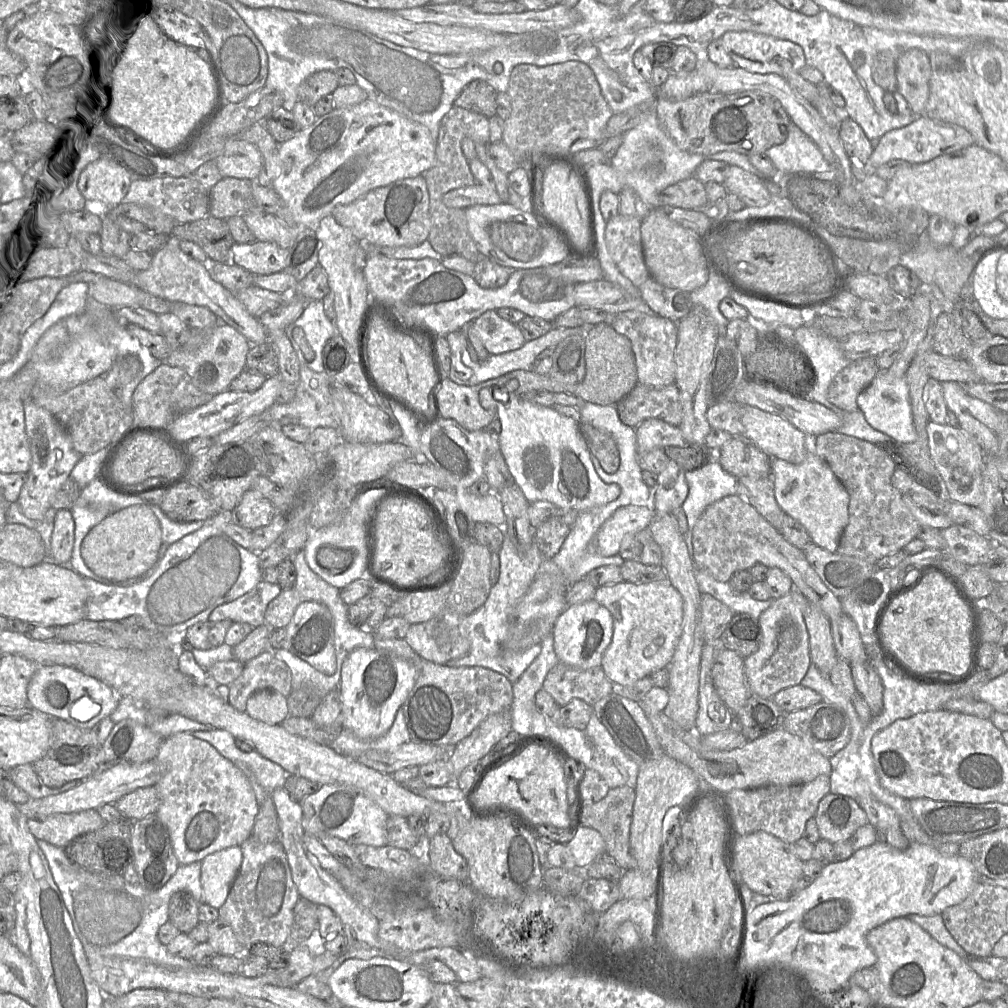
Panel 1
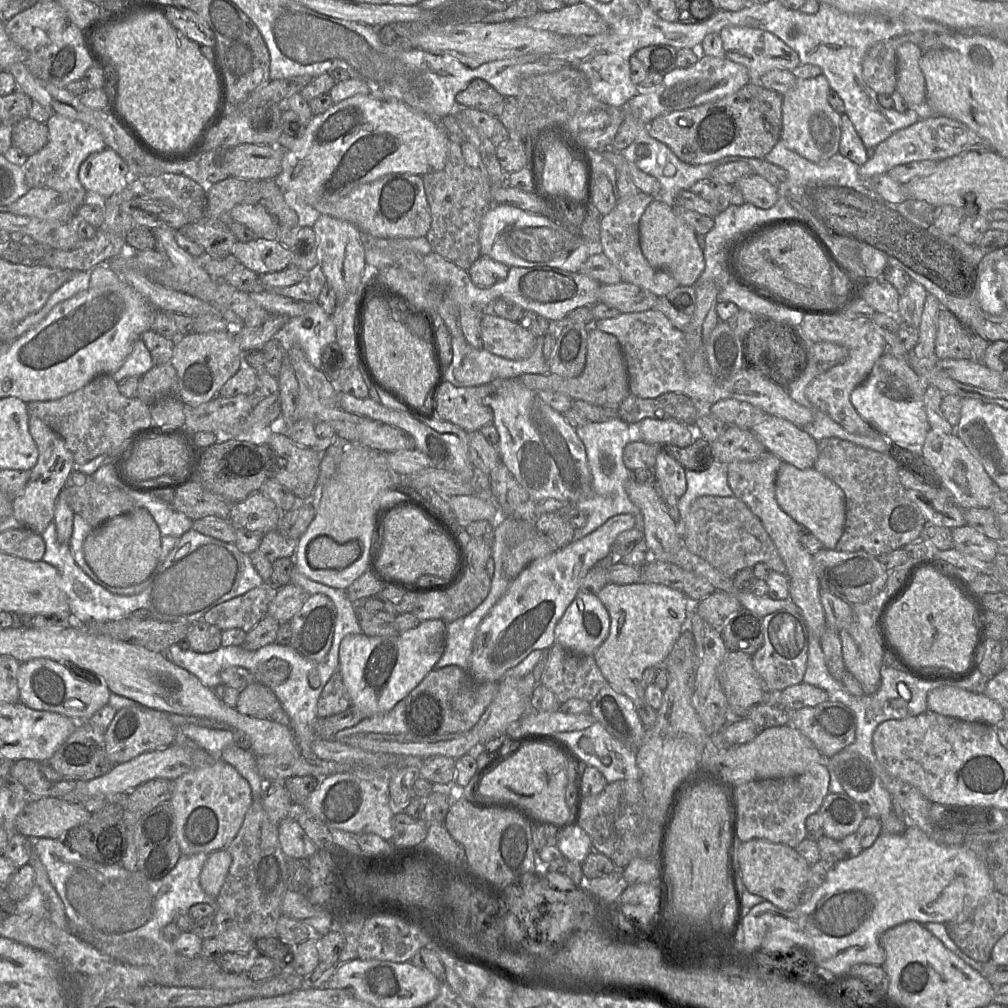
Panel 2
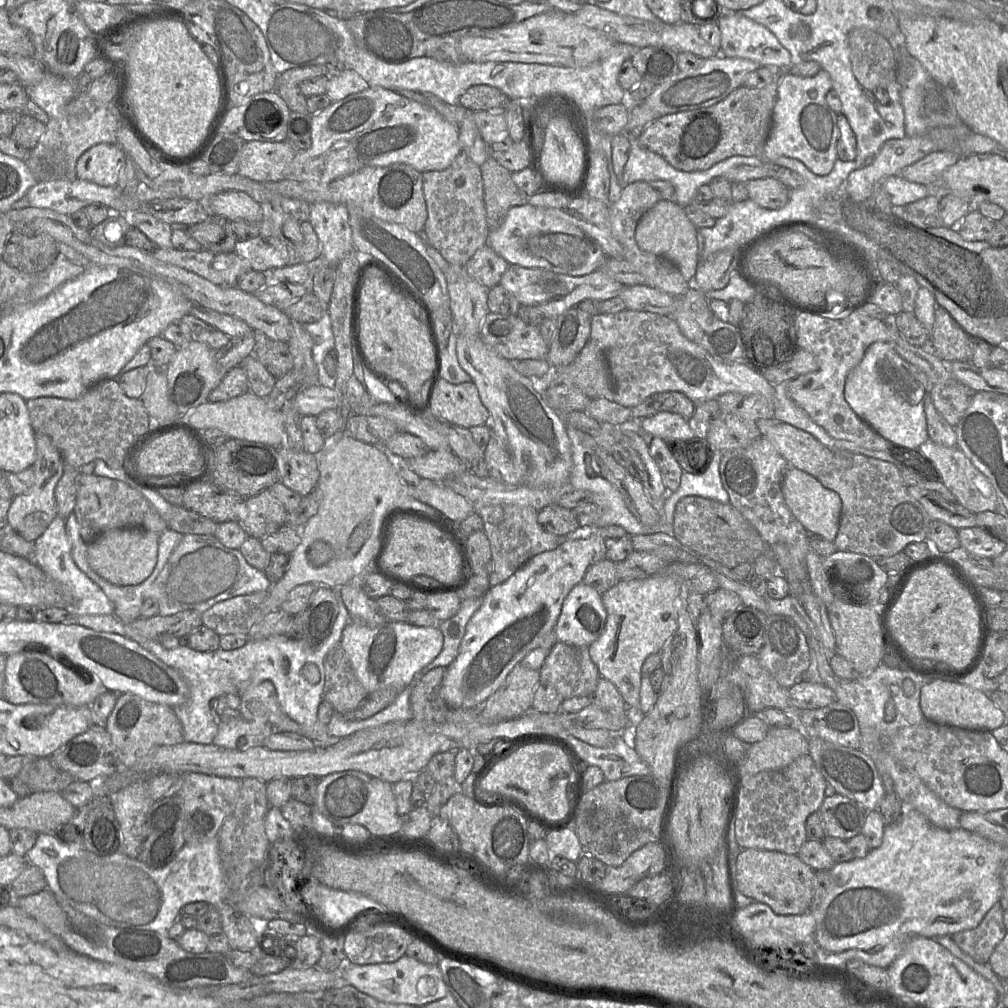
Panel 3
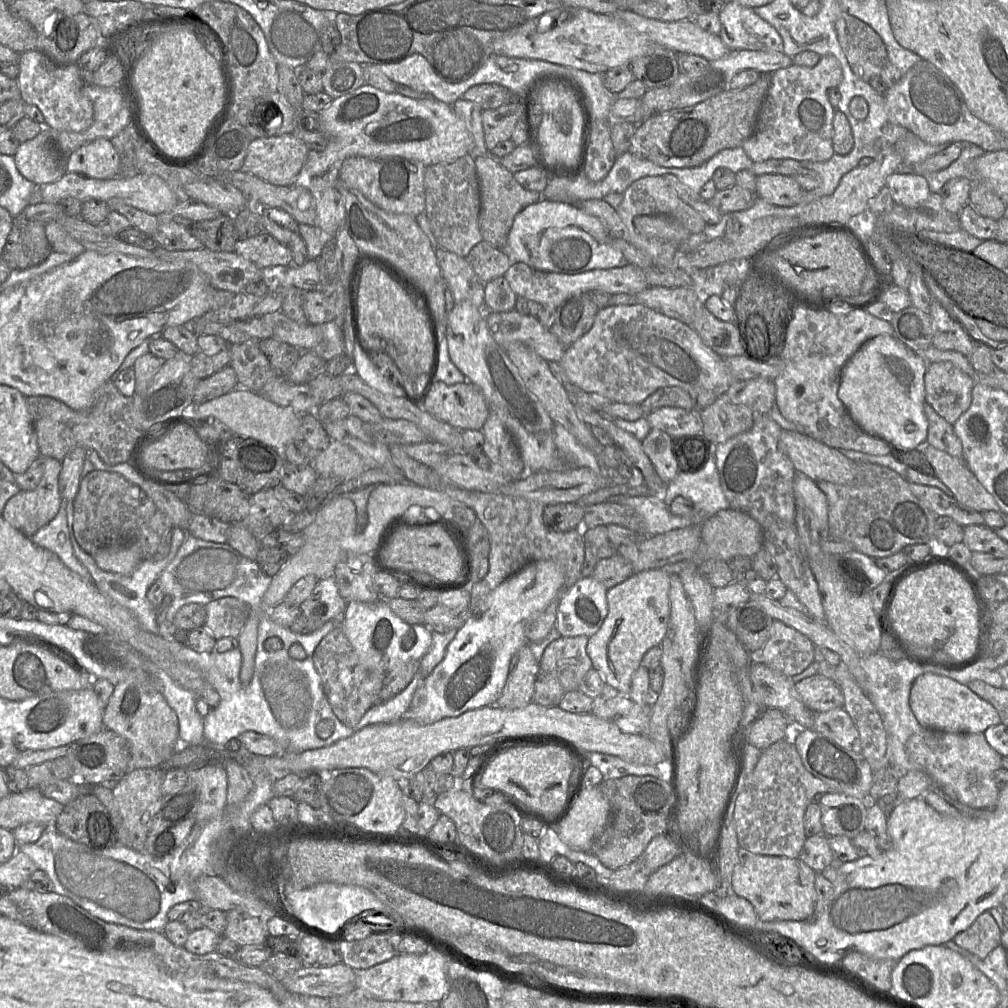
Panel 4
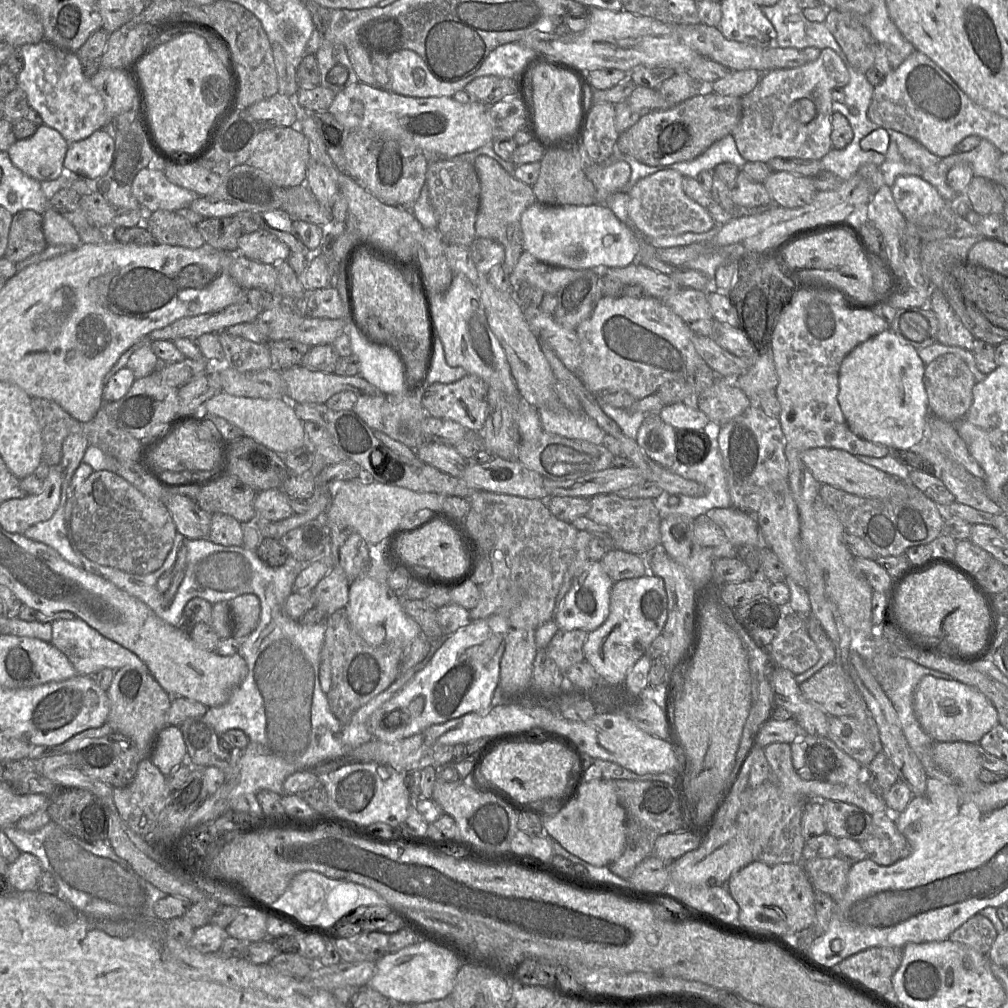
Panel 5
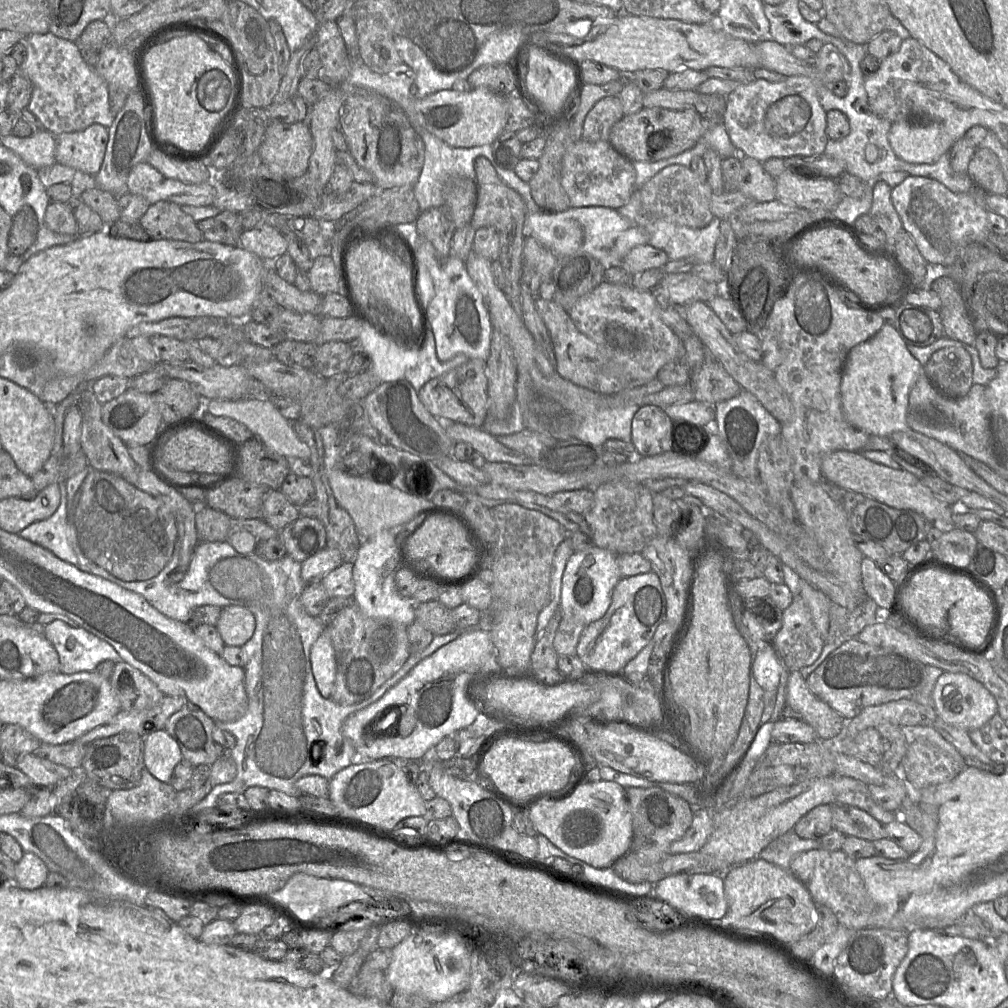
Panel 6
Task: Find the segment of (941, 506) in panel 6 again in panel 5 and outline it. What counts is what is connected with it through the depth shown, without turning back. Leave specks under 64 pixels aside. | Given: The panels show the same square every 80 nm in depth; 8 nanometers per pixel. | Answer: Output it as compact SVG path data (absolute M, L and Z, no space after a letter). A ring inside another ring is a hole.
M811 448L804 450L801 459L820 484L829 484L848 493L865 498L886 498L897 491L899 483L907 483L873 466L858 460L850 453L835 448Z

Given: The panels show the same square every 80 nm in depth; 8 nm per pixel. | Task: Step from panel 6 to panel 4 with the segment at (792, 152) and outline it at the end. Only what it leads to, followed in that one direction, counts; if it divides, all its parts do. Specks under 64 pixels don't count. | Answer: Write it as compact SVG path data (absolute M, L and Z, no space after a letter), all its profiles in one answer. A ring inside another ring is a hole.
M833 55L820 57L813 67L791 66L779 69L771 74L771 84L760 108L755 129L746 139L742 148L753 162L770 159L793 159L800 162L824 162L834 154L833 148L833 118L835 108L828 99L828 91L838 87L842 80L842 69Z

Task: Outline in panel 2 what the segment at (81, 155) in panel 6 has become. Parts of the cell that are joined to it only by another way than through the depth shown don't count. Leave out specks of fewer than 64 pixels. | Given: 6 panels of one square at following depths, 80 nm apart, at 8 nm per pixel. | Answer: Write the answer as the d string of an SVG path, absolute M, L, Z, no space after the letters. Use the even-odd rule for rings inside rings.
M106 147L82 162L78 179L86 191L106 199L128 187L131 177L125 160Z

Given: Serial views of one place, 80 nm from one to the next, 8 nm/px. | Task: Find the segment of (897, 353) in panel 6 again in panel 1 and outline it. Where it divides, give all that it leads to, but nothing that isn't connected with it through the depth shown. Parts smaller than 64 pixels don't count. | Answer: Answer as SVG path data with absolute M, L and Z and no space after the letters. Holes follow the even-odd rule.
M880 371L871 384L857 397L857 405L867 423L875 430L889 436L896 444L914 442L917 433L913 423L909 387L904 378Z

